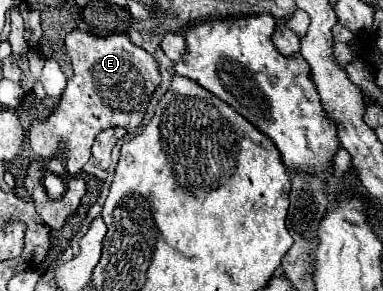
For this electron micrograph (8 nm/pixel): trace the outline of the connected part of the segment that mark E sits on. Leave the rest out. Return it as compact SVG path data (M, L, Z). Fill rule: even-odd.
M75 29L65 37L65 49L73 77L67 81L51 119L33 123L29 145L43 159L65 157L67 173L77 175L91 159L91 145L101 131L123 127L131 133L143 121L149 97L159 85L159 71L157 61L147 51L133 45L127 35L101 39Z

